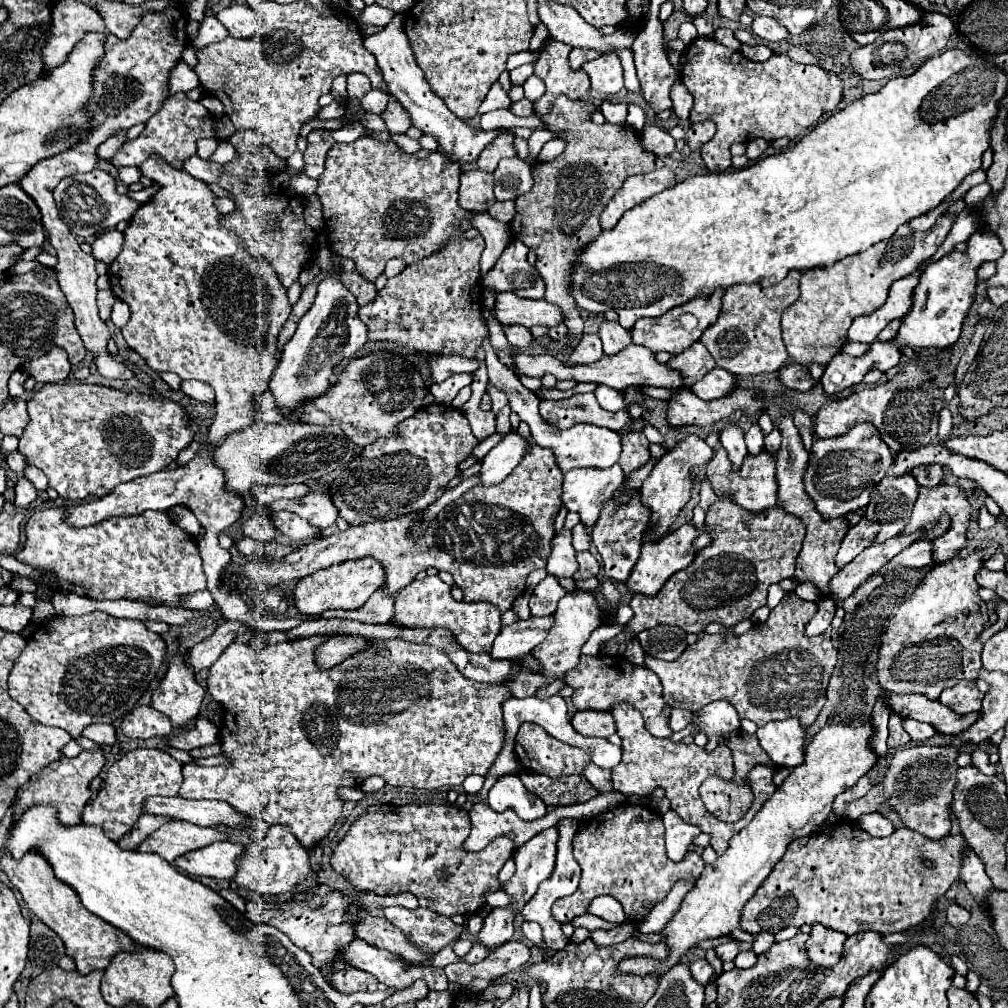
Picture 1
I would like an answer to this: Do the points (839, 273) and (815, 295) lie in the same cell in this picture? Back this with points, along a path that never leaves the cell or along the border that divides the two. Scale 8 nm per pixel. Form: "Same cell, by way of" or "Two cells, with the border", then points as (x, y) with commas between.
Same cell, by way of (820, 282)

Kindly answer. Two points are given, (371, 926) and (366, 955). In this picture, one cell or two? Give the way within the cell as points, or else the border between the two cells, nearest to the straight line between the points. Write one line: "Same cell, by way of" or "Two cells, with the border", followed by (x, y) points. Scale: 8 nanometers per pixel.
Two cells, with the border (355, 938), (365, 940), (379, 949), (387, 950), (412, 964), (420, 964)

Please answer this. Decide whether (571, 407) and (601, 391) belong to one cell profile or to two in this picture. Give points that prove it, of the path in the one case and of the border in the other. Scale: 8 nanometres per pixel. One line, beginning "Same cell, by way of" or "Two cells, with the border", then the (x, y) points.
Two cells, with the border (593, 393), (593, 395), (596, 397), (596, 400), (598, 401), (598, 404), (600, 404), (600, 406), (604, 410), (610, 412), (628, 412)

